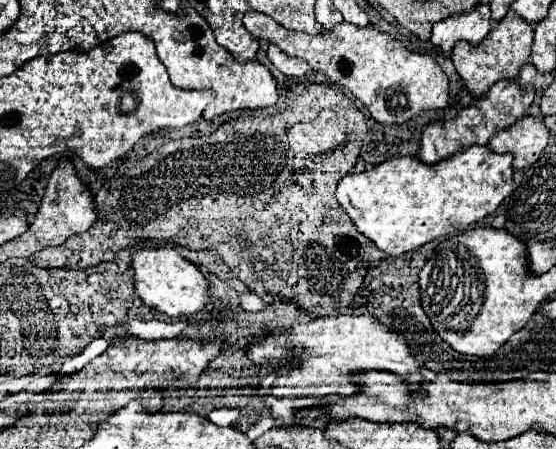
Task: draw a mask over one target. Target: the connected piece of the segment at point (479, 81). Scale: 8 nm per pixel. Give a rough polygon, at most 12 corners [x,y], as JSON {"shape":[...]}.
{"shape":[[498,22],[478,48],[452,52],[474,98],[498,80],[516,80],[530,60],[532,26]]}

